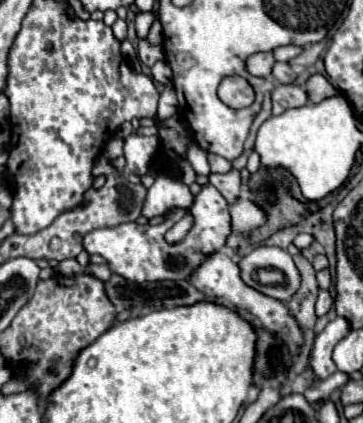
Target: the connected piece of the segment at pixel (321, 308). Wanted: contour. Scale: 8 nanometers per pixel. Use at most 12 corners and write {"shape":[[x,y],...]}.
{"shape":[[320,290],[316,314],[324,316],[332,300],[328,290]]}

